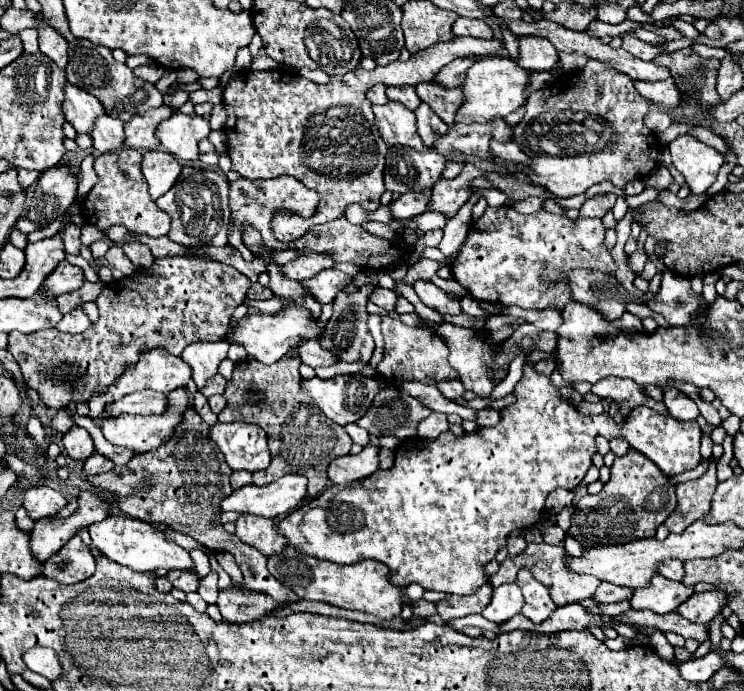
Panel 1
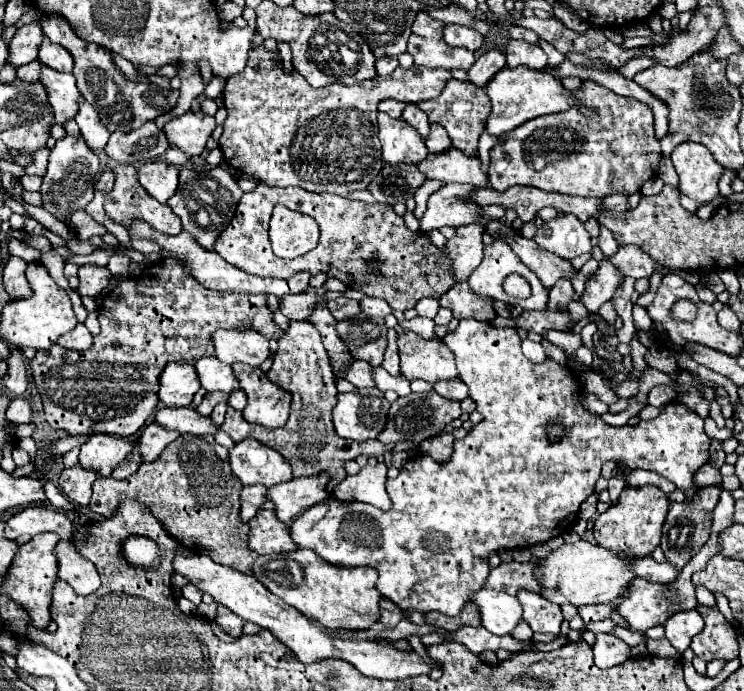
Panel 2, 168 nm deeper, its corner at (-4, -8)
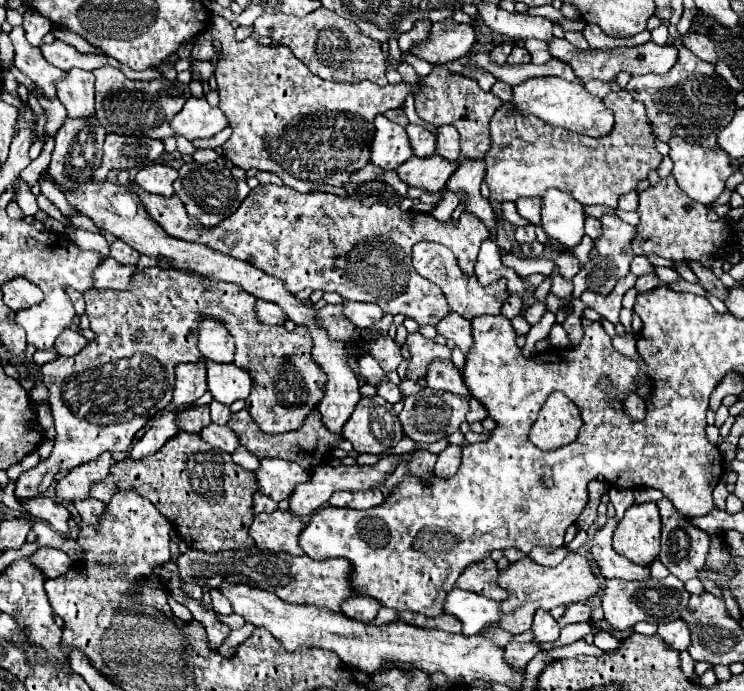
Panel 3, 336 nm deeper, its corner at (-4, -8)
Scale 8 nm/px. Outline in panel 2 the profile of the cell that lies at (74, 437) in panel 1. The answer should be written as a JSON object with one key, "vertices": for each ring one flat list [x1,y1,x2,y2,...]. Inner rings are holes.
{"vertices":[[78,464,74,468,66,468,58,478,58,488,66,498,78,506,88,506,92,496,92,482,96,480,96,472,84,470]]}

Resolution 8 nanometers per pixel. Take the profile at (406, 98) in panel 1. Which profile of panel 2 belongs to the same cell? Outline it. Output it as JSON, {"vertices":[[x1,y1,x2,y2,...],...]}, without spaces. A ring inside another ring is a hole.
{"vertices":[[408,104,406,110,404,110,404,114,402,114,402,120,408,122,412,128,416,128,418,134,420,134,424,140,428,138,428,134,430,134,430,122,428,122,428,118,424,116,424,112,420,112,418,106]]}

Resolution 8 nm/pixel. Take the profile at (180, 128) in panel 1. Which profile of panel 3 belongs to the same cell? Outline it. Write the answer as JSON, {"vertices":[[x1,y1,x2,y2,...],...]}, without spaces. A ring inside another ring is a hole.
{"vertices":[[190,98,180,114,172,118,172,130,176,136,184,136,186,140,196,138,212,138,224,126,228,126,226,116,220,108,212,108,206,98]]}

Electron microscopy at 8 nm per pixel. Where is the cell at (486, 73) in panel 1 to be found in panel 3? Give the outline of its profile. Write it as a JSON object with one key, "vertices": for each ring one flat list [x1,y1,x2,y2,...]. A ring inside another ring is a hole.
{"vertices":[[556,76,528,78,522,84,512,86,510,104,514,106,514,112,520,116,532,114,532,116,542,118,548,124,562,126,562,128,568,128,568,130,574,130,578,134,586,134,592,138,606,136,614,126,612,112,604,106,604,102,600,98,590,96,582,84,564,82,564,78,556,78]]}

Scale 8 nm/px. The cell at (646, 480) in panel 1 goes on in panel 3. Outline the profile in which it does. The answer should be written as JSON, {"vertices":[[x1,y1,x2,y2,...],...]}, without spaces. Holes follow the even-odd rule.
{"vertices":[[656,502,632,504,614,532,612,546,630,562,650,566,660,552,660,514]]}

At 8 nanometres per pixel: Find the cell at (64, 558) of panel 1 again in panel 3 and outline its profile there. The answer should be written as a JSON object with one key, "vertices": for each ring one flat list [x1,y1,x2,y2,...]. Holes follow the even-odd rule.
{"vertices":[[38,548,30,560,36,566,40,566,40,570,46,574,46,578,64,576,72,566,72,560,68,558,68,554,62,550,56,550,56,548]]}

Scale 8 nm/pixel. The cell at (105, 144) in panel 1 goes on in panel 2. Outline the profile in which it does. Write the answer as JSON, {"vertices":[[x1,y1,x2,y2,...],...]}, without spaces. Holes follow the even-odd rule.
{"vertices":[[80,96,80,110,76,112,76,124,80,126,80,132,82,136,86,138,88,146,94,150,94,152,102,152,108,144,108,130,102,126,96,110]]}

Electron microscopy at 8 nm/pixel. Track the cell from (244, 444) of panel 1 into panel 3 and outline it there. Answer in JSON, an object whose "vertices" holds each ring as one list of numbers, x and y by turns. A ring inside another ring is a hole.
{"vertices":[[260,458,258,470,254,470,258,492,270,496,274,502,286,500,292,492,292,486,306,482,310,474,302,470,296,462,282,458]]}

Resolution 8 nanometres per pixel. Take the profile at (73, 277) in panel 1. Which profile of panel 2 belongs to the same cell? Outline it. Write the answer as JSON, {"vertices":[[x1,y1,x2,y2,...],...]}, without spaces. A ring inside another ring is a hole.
{"vertices":[[86,264,86,266,80,266,78,278,80,278,80,288,78,288,80,296,92,296,94,298,94,296,102,294,102,290,108,288,112,272,106,266]]}

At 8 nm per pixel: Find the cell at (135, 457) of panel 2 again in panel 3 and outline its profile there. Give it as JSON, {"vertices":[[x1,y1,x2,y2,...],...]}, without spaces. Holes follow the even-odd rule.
{"vertices":[[166,412,160,418,156,418,154,424,146,430,146,434,134,443,128,458,130,460,142,460,146,456,152,456,166,444,168,438,178,434,176,424,174,424,174,416,176,416,176,412]]}

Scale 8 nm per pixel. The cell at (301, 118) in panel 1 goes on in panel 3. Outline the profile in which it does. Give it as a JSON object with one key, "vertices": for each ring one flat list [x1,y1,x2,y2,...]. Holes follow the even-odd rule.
{"vertices":[[212,16,210,34,220,40,222,46,222,60,218,62,214,76,218,82,220,110,226,114,232,126,232,136,222,146,226,160,242,170,256,168,272,172,280,176,286,186,298,192,312,192,324,184,346,186,354,172,370,164,376,114,384,114,390,108,400,108,408,94,418,94,422,90,420,82,400,82,382,88,368,80,356,84,320,80,292,54,292,50,288,50,288,46,264,46,252,38,246,38,242,42,236,40,230,22,220,16]]}

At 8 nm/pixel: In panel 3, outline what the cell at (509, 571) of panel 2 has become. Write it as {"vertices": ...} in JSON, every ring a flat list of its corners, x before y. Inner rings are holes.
{"vertices":[[484,558,478,564,468,566,464,570,464,574,458,578,456,586,464,588,464,590,488,594,490,598,496,598,496,600,504,600,504,598,508,598,508,590,498,586,498,582,496,582,498,576,500,576,500,570,498,570,496,562,492,558]]}

